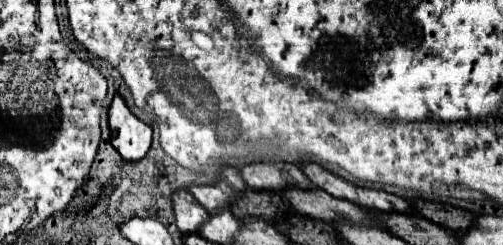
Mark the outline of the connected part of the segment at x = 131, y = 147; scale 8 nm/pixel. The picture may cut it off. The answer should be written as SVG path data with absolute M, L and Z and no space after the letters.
M115 95L109 107L109 127L111 145L125 161L141 161L147 155L151 147L151 127L139 121L119 95Z

